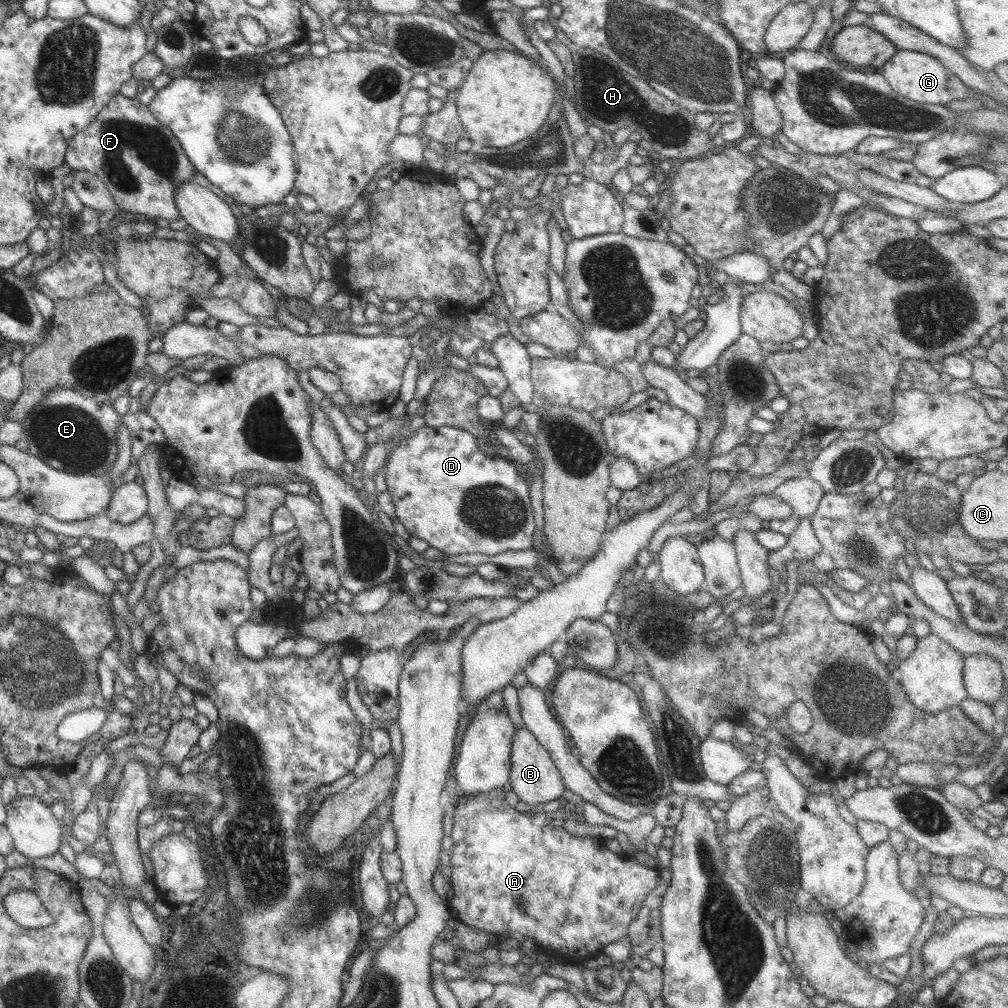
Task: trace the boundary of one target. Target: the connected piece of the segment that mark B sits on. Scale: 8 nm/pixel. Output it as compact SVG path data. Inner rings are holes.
M515 727L515 733L511 737L511 755L509 755L509 784L511 791L517 795L517 799L528 804L532 808L540 808L544 802L559 799L563 795L563 782L553 766L547 751L535 740L525 727Z

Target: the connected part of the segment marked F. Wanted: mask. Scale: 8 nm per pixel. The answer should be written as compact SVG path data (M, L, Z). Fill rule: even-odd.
M119 94L113 96L81 132L67 140L63 163L72 171L84 171L99 178L111 194L114 206L122 211L147 219L163 218L168 221L179 218L173 202L175 187L183 181L191 181L195 172L171 131L153 118L147 106L140 104L136 98L124 98Z

